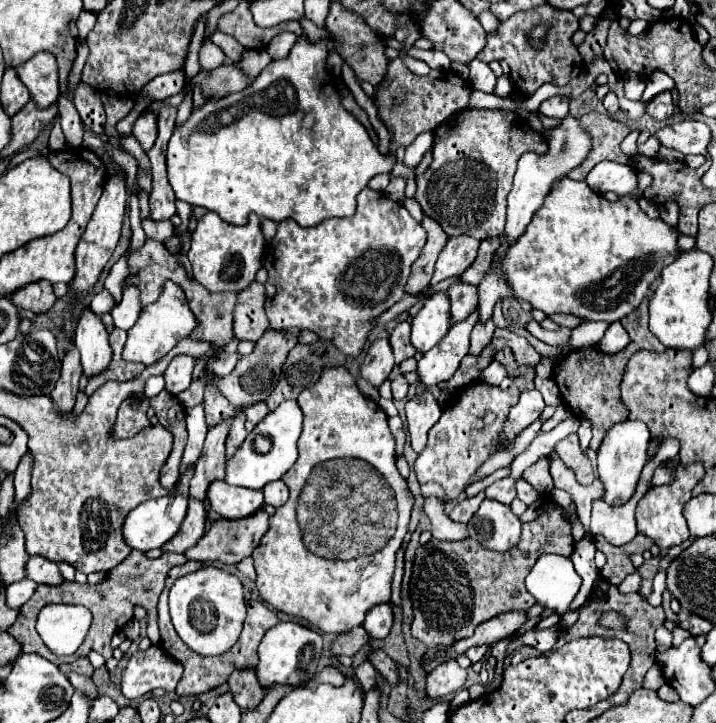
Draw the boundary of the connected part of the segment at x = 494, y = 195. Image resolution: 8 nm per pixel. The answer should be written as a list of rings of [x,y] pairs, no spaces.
[[[467,110],[463,114],[451,116],[435,130],[433,144],[433,164],[425,176],[417,178],[417,194],[415,200],[421,204],[423,212],[433,220],[441,222],[443,230],[449,236],[473,236],[477,240],[485,240],[491,236],[501,236],[505,230],[507,216],[507,194],[511,192],[513,174],[517,168],[517,160],[523,152],[545,152],[547,142],[539,132],[533,132],[527,120],[517,116],[515,112],[505,110]]]

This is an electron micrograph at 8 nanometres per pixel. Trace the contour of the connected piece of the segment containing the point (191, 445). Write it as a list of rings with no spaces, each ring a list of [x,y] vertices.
[[[197,404],[197,406],[187,410],[187,430],[189,430],[189,440],[187,440],[187,448],[185,448],[185,454],[183,454],[181,470],[185,470],[193,462],[197,462],[197,458],[201,454],[203,440],[205,440],[205,434],[207,434],[205,404]]]

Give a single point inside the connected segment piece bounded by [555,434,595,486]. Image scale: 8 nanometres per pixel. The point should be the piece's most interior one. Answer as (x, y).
(569, 450)

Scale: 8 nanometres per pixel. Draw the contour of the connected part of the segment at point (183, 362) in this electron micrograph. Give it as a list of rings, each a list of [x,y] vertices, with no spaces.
[[[179,354],[171,360],[171,364],[165,370],[165,390],[171,394],[179,394],[181,390],[187,390],[191,380],[193,380],[193,370],[195,370],[195,358],[187,354]]]

